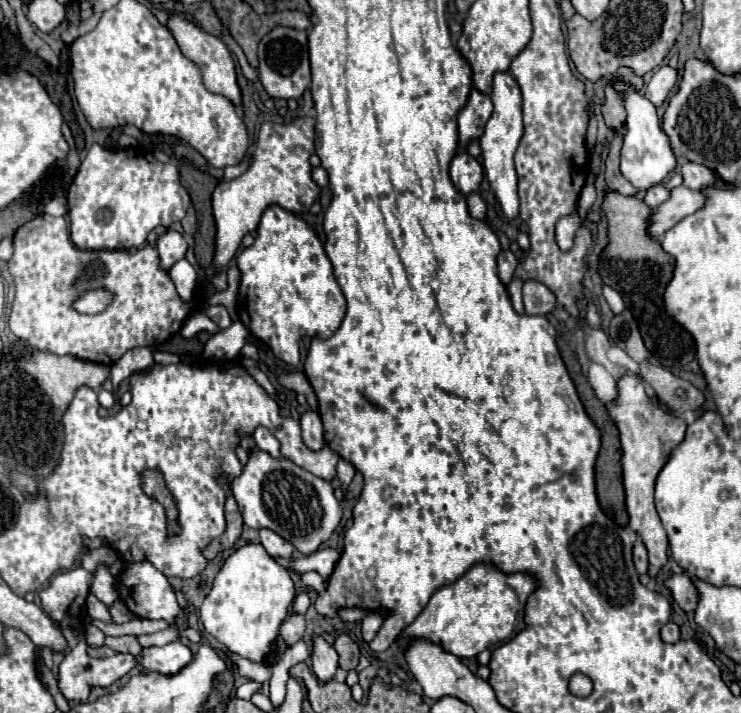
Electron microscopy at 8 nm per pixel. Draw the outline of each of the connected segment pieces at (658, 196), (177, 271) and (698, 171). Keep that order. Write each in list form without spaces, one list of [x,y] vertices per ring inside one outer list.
[[[657,184],[657,186],[653,186],[653,188],[649,188],[649,190],[645,192],[643,202],[645,202],[649,208],[655,208],[655,206],[659,206],[661,202],[665,202],[667,198],[669,198],[667,188],[661,186],[661,184]]]
[[[179,260],[171,270],[169,276],[177,288],[177,294],[183,302],[193,302],[193,288],[197,286],[197,272],[187,260]]]
[[[685,162],[681,174],[683,174],[683,186],[691,190],[701,190],[703,186],[711,186],[717,182],[717,176],[711,168],[695,162]]]

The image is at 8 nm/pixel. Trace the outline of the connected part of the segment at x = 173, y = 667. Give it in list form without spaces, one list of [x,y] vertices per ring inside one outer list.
[[[169,642],[161,648],[143,648],[137,656],[143,668],[161,674],[175,674],[177,670],[181,670],[181,666],[189,664],[191,658],[193,654],[183,642]]]

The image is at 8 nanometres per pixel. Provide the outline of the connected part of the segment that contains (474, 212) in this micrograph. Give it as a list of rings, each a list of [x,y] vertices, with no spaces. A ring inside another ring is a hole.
[[[473,192],[473,194],[469,194],[469,196],[467,196],[467,206],[469,206],[469,214],[471,214],[473,218],[479,218],[479,220],[483,220],[483,218],[485,218],[487,208],[485,208],[483,198],[481,198],[477,192]]]

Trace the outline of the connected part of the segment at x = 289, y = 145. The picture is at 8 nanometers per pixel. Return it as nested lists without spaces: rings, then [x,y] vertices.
[[[309,116],[297,118],[291,124],[273,126],[273,122],[265,122],[261,126],[257,150],[253,152],[253,162],[247,172],[229,182],[219,182],[213,192],[213,214],[217,224],[217,246],[213,264],[217,268],[225,266],[235,256],[243,236],[257,228],[259,218],[267,210],[267,206],[279,204],[293,214],[303,214],[319,198],[319,186],[311,180],[309,164],[309,156],[315,150],[313,140],[315,120]]]

